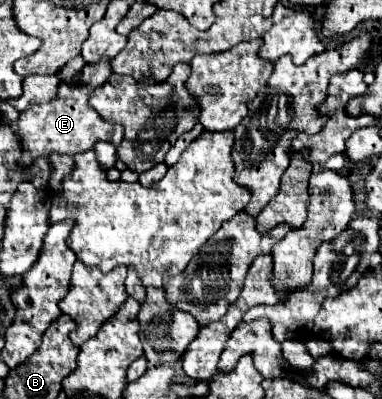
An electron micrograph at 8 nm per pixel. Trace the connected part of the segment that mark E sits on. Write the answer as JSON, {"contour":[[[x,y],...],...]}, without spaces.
{"contour":[[[101,57],[97,63],[87,63],[83,71],[75,79],[67,79],[59,83],[57,97],[45,105],[35,105],[19,115],[17,133],[23,141],[23,157],[19,159],[21,165],[31,165],[31,161],[39,157],[47,157],[49,153],[61,155],[77,155],[81,151],[91,149],[99,141],[107,141],[115,147],[123,141],[123,127],[115,123],[107,123],[93,107],[89,105],[89,97],[93,89],[103,85],[111,75],[111,59]]]}

